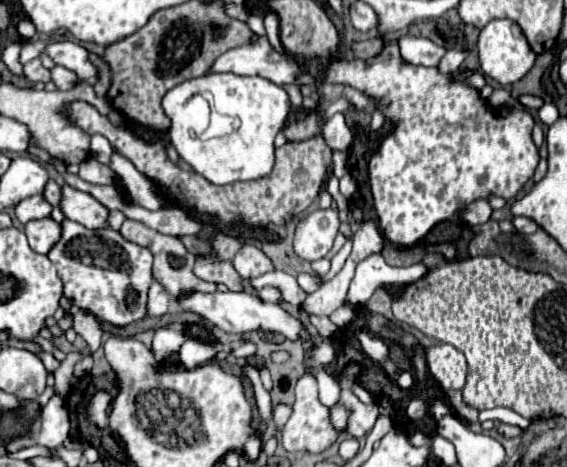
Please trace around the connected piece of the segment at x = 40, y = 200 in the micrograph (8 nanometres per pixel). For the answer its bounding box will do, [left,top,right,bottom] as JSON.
[16,195,52,223]

